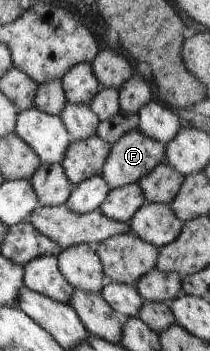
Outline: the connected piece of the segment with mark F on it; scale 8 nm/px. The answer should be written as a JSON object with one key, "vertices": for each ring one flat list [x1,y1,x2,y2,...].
{"vertices":[[134,130,111,145,101,175,108,188,116,190,128,184,139,183,158,164,164,162,165,144]]}

